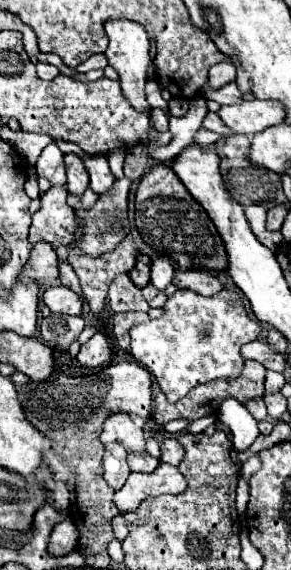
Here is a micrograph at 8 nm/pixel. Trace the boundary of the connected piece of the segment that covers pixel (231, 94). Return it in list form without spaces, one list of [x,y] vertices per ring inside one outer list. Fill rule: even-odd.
[[[229,83],[229,85],[221,87],[219,91],[211,91],[211,89],[207,89],[207,85],[205,85],[205,87],[203,87],[203,97],[205,97],[205,99],[213,99],[213,101],[217,101],[219,105],[237,105],[237,103],[243,99],[243,95],[241,95],[241,91],[237,89],[235,83]]]

